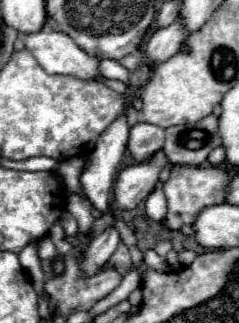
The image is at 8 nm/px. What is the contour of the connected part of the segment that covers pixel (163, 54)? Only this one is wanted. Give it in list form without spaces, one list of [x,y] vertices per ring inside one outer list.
[[[177,16],[173,24],[155,30],[147,46],[143,48],[143,54],[151,60],[151,64],[161,64],[163,60],[169,60],[175,52],[179,52],[185,36],[187,36],[187,28],[183,26],[181,16]]]

